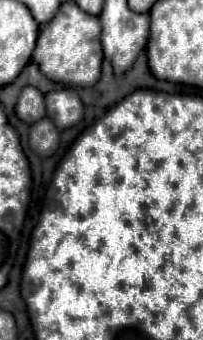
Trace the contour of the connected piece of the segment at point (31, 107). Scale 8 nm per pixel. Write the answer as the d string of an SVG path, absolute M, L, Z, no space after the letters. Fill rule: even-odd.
M26 86L18 98L16 104L16 114L22 122L34 124L40 118L46 116L46 106L44 106L44 94L36 90L34 86Z

